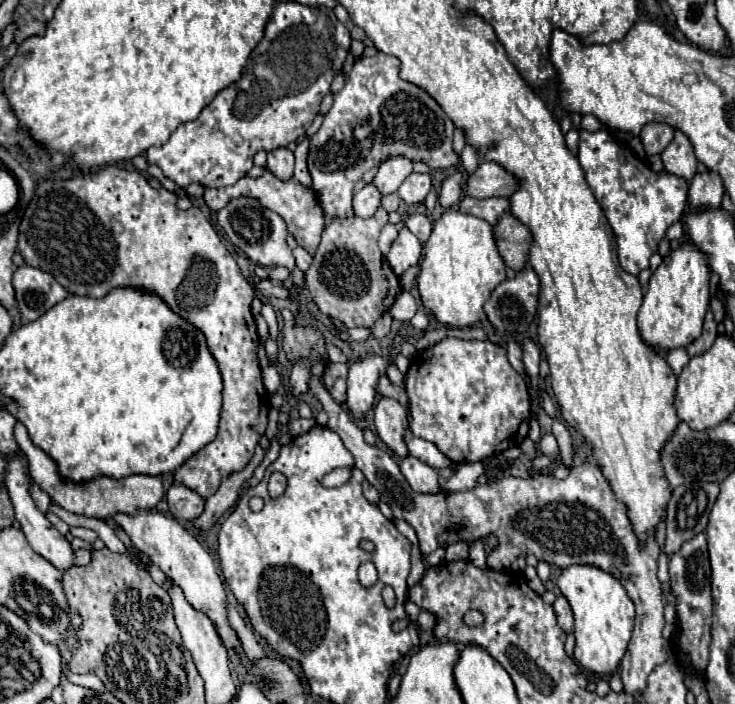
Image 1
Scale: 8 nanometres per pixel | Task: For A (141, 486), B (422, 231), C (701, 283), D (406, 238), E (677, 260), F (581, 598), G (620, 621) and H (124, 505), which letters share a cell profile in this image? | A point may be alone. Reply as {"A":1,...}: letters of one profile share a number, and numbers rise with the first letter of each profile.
{"A":1,"B":2,"C":3,"D":4,"E":3,"F":5,"G":5,"H":1}

